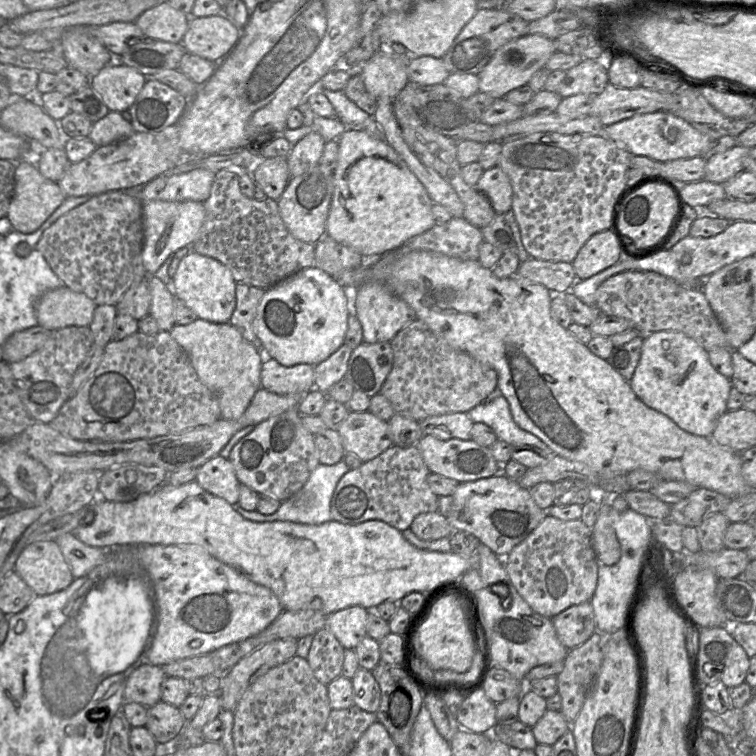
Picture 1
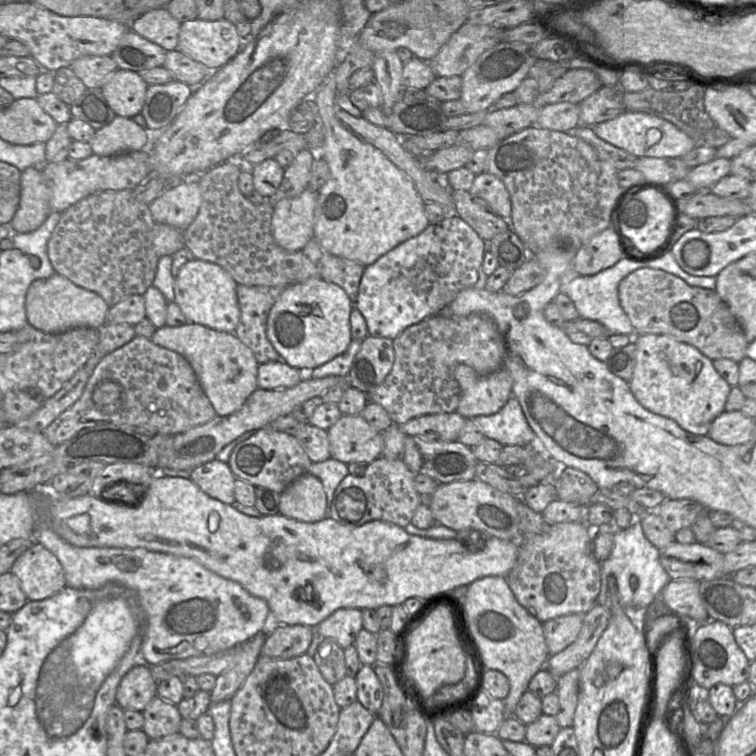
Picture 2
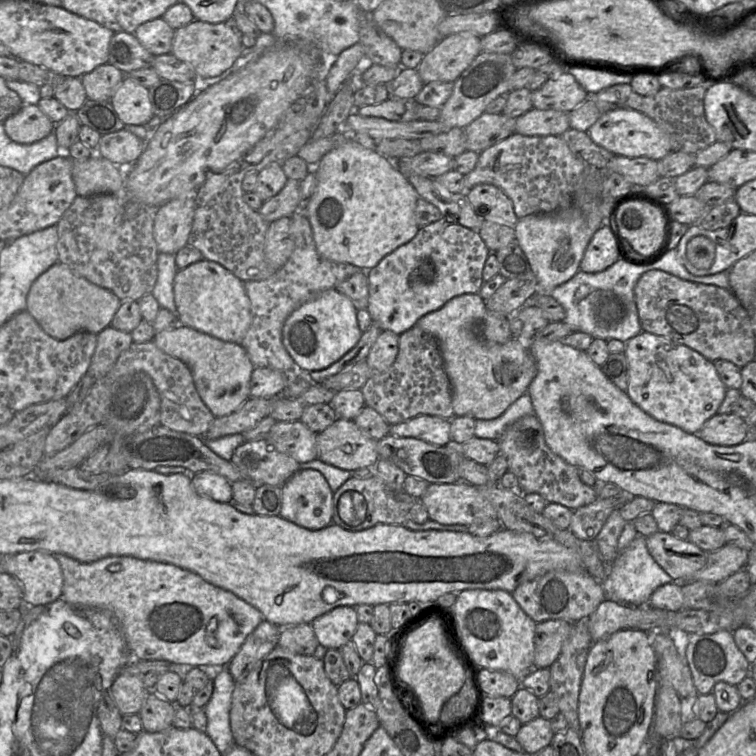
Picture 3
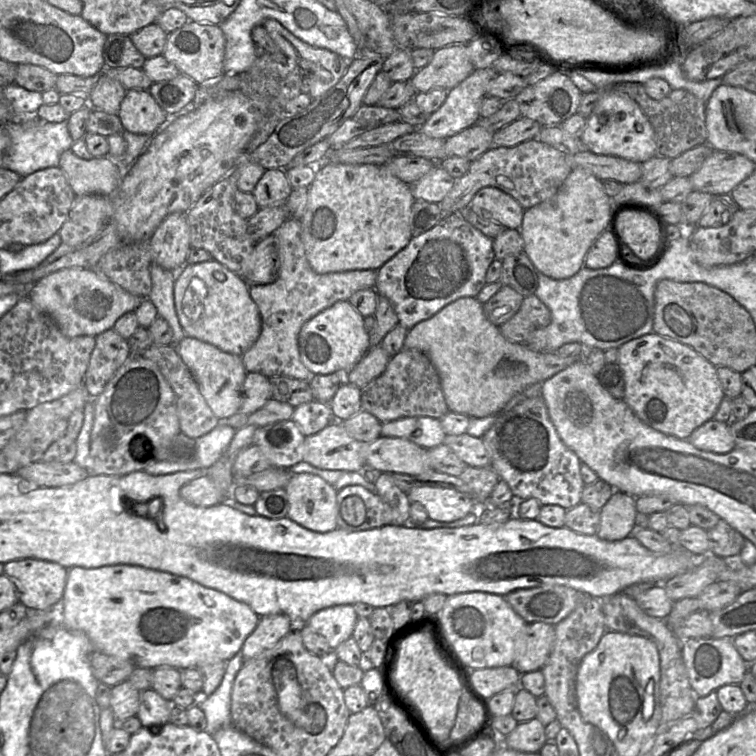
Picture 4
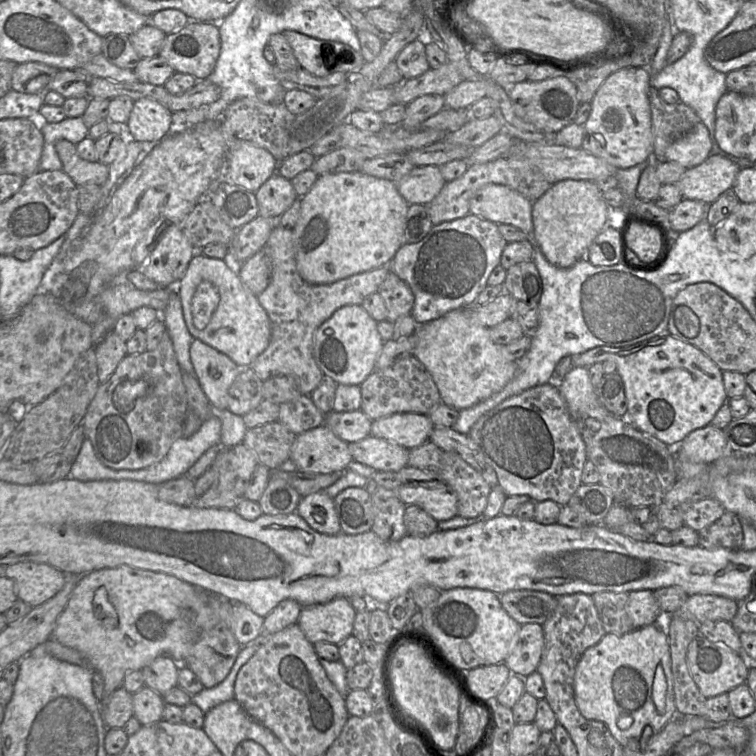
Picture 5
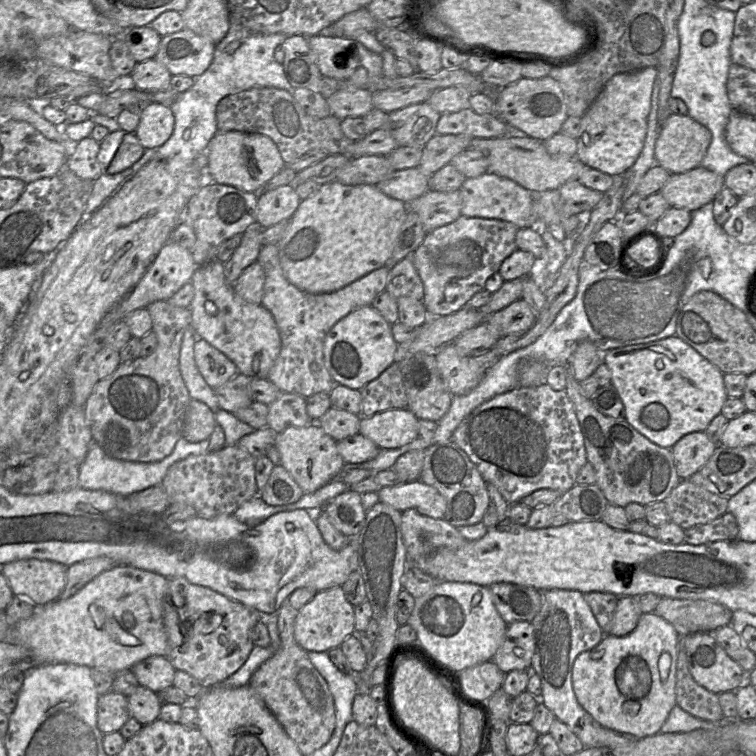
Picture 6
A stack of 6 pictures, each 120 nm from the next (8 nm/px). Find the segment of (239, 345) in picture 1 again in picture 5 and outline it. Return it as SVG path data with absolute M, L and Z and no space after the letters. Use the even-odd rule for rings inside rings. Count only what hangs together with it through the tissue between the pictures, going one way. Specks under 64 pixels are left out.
M198 339L191 343L190 357L194 375L213 408L227 409L229 389L241 368L227 355Z

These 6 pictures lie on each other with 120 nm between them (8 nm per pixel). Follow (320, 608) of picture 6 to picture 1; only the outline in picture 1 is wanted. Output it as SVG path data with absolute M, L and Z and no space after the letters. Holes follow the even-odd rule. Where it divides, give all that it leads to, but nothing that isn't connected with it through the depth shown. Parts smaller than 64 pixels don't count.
M350 606L328 616L326 625L344 649L355 649L367 635L366 623L369 611L361 606Z

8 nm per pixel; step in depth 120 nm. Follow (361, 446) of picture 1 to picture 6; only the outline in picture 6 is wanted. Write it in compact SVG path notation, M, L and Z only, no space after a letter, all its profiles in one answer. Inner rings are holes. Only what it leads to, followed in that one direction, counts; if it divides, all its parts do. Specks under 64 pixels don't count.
M316 423L305 427L288 427L277 434L275 446L281 456L281 466L290 473L304 493L314 492L329 483L342 472L345 464L338 452L337 441Z

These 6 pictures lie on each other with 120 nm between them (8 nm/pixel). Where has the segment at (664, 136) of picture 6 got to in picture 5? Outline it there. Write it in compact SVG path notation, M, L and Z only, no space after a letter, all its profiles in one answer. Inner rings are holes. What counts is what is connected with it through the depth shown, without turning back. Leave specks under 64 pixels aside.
M699 121L688 133L667 148L665 159L690 169L704 162L711 155L711 149L712 141L708 128Z

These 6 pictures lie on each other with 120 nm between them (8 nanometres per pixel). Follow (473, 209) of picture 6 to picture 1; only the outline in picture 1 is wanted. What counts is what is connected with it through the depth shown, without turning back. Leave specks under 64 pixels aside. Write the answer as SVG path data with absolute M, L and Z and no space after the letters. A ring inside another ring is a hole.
M499 165L484 170L474 187L487 196L496 213L504 215L512 209L512 185Z

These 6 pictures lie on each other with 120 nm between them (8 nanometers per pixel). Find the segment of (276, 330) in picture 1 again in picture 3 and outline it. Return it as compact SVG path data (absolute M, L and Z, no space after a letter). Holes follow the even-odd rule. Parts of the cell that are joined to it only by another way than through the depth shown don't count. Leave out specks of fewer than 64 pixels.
M329 289L301 305L286 319L282 329L283 344L297 365L297 370L322 370L348 353L360 340L362 331L357 309L349 297Z

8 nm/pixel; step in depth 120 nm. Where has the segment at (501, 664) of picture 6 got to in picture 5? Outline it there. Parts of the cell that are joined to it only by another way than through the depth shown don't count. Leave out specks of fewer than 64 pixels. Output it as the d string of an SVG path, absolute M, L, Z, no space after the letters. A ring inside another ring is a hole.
M536 623L523 624L517 640L504 663L512 672L526 678L537 670L544 648L544 632L542 625Z

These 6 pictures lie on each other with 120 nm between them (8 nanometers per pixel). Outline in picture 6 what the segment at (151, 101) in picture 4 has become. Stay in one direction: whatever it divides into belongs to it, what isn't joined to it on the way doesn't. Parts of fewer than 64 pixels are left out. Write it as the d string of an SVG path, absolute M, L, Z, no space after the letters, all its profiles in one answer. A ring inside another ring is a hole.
M150 102L143 106L134 134L145 149L163 145L172 135L175 117L169 105Z

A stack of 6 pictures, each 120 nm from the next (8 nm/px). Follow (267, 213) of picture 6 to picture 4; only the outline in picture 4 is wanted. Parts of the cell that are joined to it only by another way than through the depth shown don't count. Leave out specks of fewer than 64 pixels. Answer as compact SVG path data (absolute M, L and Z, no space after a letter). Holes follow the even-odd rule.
M266 169L252 194L260 208L285 205L292 191L284 169Z

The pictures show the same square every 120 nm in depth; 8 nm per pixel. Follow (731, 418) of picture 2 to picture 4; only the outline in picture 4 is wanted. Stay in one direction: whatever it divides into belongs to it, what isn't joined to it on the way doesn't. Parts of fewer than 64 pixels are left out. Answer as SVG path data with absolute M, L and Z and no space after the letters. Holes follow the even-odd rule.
M711 419L696 428L687 439L699 450L724 454L736 448L730 423Z

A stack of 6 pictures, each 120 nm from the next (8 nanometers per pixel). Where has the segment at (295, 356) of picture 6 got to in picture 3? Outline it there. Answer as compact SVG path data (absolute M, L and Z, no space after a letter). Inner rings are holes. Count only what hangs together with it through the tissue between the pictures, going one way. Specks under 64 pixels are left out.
M302 211L291 216L291 235L295 248L288 261L273 276L243 282L250 300L251 325L241 345L255 368L271 368L285 373L297 371L297 365L282 341L286 319L304 303L326 290L336 288L341 282L362 271L358 266L322 257L317 251L310 221Z

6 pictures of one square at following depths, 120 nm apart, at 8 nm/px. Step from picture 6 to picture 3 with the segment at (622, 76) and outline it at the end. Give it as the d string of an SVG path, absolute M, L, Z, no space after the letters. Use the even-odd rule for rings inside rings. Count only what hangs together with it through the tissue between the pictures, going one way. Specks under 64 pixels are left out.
M618 108L601 113L587 132L594 143L614 156L646 157L658 161L673 151L669 135L653 119L634 109Z

